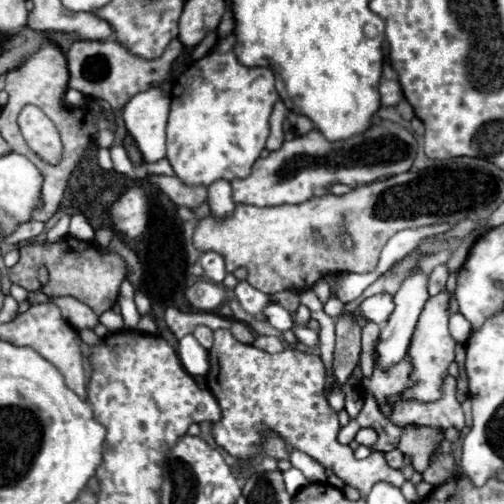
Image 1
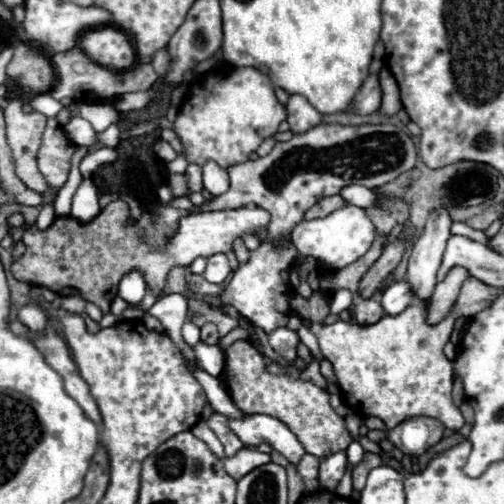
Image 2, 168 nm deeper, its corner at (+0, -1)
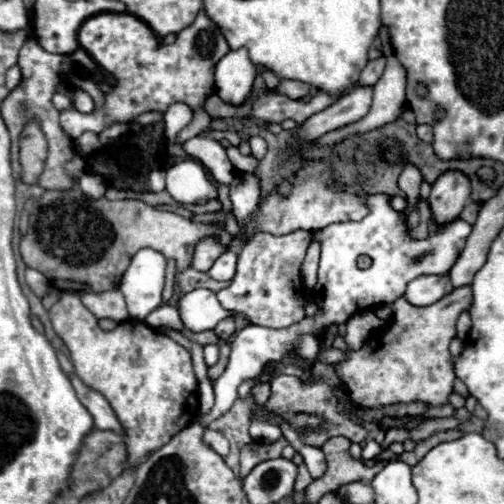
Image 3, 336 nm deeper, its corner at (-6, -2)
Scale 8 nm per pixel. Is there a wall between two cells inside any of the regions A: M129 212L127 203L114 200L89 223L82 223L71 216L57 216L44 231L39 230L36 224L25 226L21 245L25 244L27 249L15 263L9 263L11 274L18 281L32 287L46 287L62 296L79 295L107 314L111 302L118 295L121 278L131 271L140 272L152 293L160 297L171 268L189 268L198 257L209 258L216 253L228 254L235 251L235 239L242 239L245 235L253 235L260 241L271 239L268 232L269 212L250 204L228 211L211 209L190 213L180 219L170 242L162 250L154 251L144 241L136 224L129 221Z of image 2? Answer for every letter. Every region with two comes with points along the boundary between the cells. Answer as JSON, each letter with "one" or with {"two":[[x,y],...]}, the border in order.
{"A":"one"}

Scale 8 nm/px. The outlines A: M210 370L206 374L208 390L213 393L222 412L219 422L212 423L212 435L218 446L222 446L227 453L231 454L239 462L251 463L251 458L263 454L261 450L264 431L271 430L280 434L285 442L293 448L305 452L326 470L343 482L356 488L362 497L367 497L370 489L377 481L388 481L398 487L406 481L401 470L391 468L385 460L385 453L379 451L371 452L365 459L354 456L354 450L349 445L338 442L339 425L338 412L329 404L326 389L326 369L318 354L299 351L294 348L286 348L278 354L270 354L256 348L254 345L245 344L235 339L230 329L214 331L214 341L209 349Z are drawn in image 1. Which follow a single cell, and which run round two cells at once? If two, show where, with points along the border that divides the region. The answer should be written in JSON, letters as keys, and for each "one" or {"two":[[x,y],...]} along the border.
{"A":"one"}

